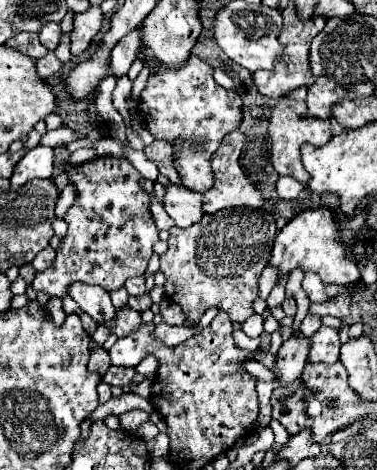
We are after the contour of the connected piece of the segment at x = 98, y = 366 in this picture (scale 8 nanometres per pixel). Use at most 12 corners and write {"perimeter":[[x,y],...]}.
{"perimeter":[[103,347],[91,351],[89,369],[101,377],[109,369],[109,353]]}

